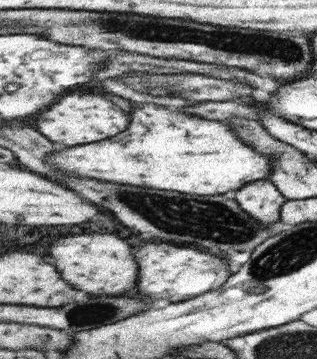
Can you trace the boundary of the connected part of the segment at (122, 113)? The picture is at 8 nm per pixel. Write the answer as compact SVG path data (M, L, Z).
M73 93L61 98L61 101L55 103L49 111L41 113L41 117L37 119L37 127L51 141L65 143L69 147L87 145L115 137L117 133L125 131L131 121L131 113L133 113L133 105L123 97L105 95L105 93L87 93L87 95Z

